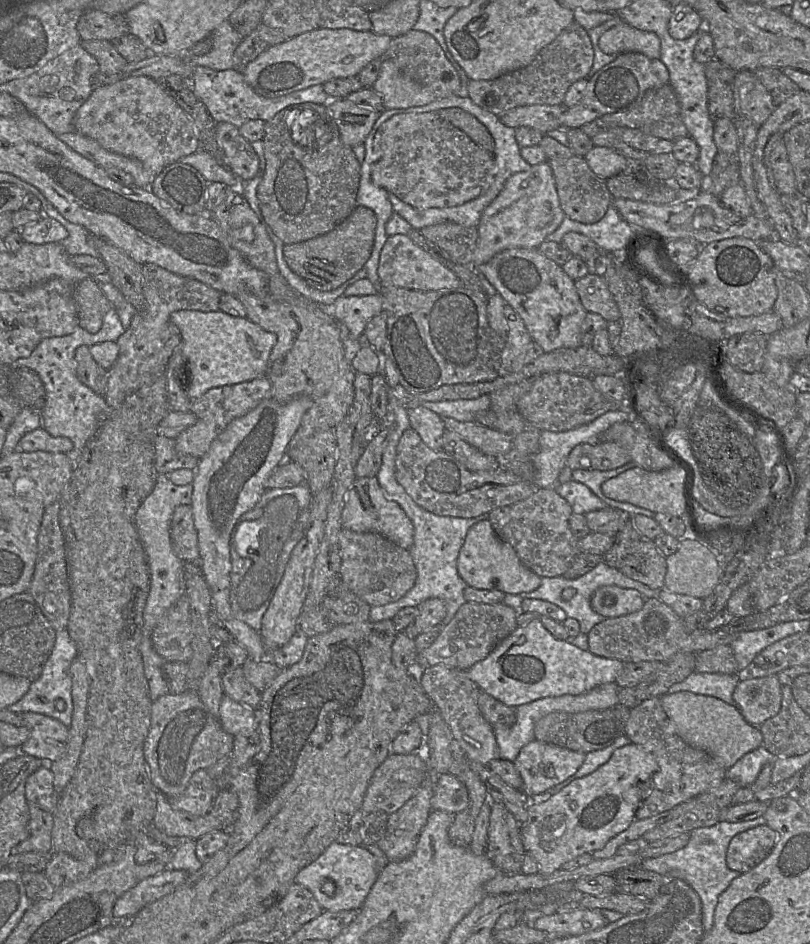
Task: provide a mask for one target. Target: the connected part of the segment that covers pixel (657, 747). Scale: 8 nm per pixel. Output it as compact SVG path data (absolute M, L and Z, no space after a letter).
M660 697L644 700L633 707L625 727L625 736L632 744L651 753L658 764L650 781L650 790L641 801L635 819L647 819L716 787L726 777L726 769L706 752L685 743L665 713Z

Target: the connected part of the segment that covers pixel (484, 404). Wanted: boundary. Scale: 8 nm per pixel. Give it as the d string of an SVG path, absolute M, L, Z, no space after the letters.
M483 395L475 399L459 399L455 401L423 402L424 406L440 417L454 418L458 421L475 422L476 417L489 410L490 396Z

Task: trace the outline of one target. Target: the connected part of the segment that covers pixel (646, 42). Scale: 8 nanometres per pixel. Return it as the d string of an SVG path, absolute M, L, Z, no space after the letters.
M624 21L599 39L599 47L606 54L637 52L651 59L659 59L660 45L655 33L636 29Z

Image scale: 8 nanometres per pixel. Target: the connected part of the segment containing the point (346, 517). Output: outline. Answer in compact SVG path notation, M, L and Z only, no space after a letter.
M377 477L356 478L349 490L342 512L342 527L354 532L375 532L403 549L409 550L414 543L414 525L402 507L390 500Z

